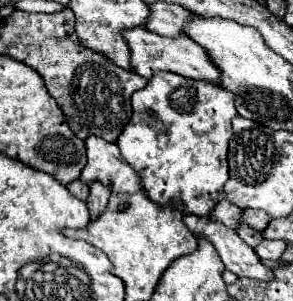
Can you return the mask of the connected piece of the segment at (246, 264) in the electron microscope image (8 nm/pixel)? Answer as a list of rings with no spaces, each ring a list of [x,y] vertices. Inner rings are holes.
[[[184,216],[184,224],[196,234],[214,244],[218,250],[226,270],[240,278],[256,278],[256,280],[272,280],[272,270],[266,268],[256,252],[236,234],[236,230],[226,228],[218,220],[210,216]]]

